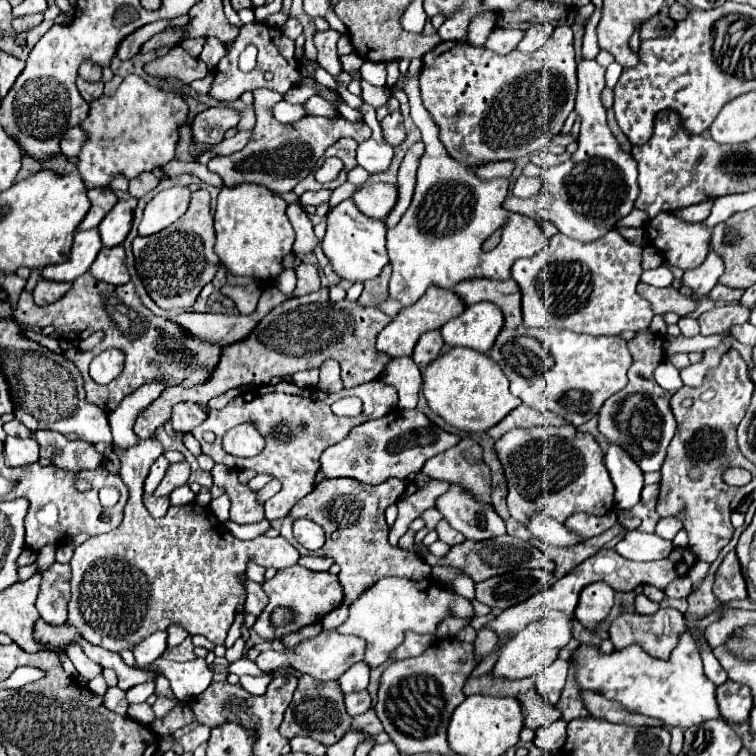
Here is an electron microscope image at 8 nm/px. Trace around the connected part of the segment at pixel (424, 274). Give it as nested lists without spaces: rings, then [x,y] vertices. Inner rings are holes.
[[[401,74],[395,86],[391,86],[391,90],[403,90],[407,94],[409,106],[411,106],[411,118],[415,126],[421,130],[423,144],[425,144],[425,154],[417,170],[417,186],[415,186],[413,202],[403,214],[401,222],[387,232],[387,254],[393,266],[393,276],[389,282],[391,298],[399,300],[403,306],[411,306],[423,296],[423,292],[431,284],[439,288],[453,288],[457,282],[467,280],[467,278],[493,278],[493,280],[511,278],[511,266],[515,260],[535,256],[547,246],[547,236],[541,230],[539,222],[523,214],[511,214],[501,208],[501,202],[509,186],[507,178],[493,178],[493,180],[483,182],[483,178],[473,174],[467,164],[455,162],[451,156],[447,156],[447,152],[443,150],[443,144],[437,138],[437,126],[435,122],[431,122],[431,116],[425,112],[421,104],[417,76],[411,78],[409,74]],[[495,230],[501,230],[501,242],[493,250],[485,252],[481,246]]]

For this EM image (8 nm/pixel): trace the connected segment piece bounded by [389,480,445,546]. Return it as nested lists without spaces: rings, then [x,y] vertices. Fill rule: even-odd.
[[[427,480],[427,482],[419,482],[419,484],[411,482],[397,502],[399,516],[389,532],[389,544],[397,546],[397,540],[405,534],[409,524],[415,518],[419,518],[425,510],[435,508],[435,502],[443,492],[445,492],[445,484],[437,482],[437,480]]]

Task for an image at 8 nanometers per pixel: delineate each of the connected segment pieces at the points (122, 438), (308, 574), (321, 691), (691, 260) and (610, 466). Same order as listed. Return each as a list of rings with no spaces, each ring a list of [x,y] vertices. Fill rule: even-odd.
[[[163,380],[147,382],[141,388],[137,388],[133,394],[123,398],[123,402],[109,414],[113,444],[117,448],[127,448],[127,446],[133,446],[135,442],[139,442],[139,438],[135,438],[135,432],[133,432],[135,418],[137,418],[137,414],[141,414],[141,410],[145,410],[153,400],[157,400],[161,396],[165,386],[167,384]]]
[[[299,564],[277,570],[277,574],[263,584],[263,590],[269,596],[269,604],[263,610],[263,614],[257,618],[253,628],[265,640],[275,640],[275,638],[285,636],[289,632],[295,632],[295,630],[299,630],[299,628],[303,628],[307,624],[321,622],[323,616],[327,616],[331,610],[335,610],[343,602],[343,588],[339,586],[339,580],[337,580],[335,574],[331,574],[331,572],[313,572],[313,570],[307,570],[307,568],[299,566]],[[279,604],[293,608],[293,622],[289,622],[285,626],[273,626],[271,614]]]
[[[299,676],[295,694],[291,704],[285,710],[283,722],[279,726],[279,732],[289,740],[299,734],[307,734],[315,738],[317,742],[331,746],[337,740],[343,738],[343,734],[351,728],[351,716],[343,710],[343,694],[337,682],[315,682],[311,676]]]
[[[659,212],[647,222],[647,240],[663,252],[669,266],[683,270],[697,268],[709,252],[711,230],[705,222],[685,222],[671,212]]]
[[[611,444],[605,454],[605,466],[615,484],[615,508],[631,510],[641,500],[643,472],[637,462],[617,444]]]

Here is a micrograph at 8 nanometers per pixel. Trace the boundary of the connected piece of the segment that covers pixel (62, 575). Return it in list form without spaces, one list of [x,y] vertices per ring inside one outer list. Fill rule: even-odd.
[[[53,562],[41,572],[41,590],[35,602],[37,612],[47,624],[65,624],[67,602],[71,598],[71,566]]]

